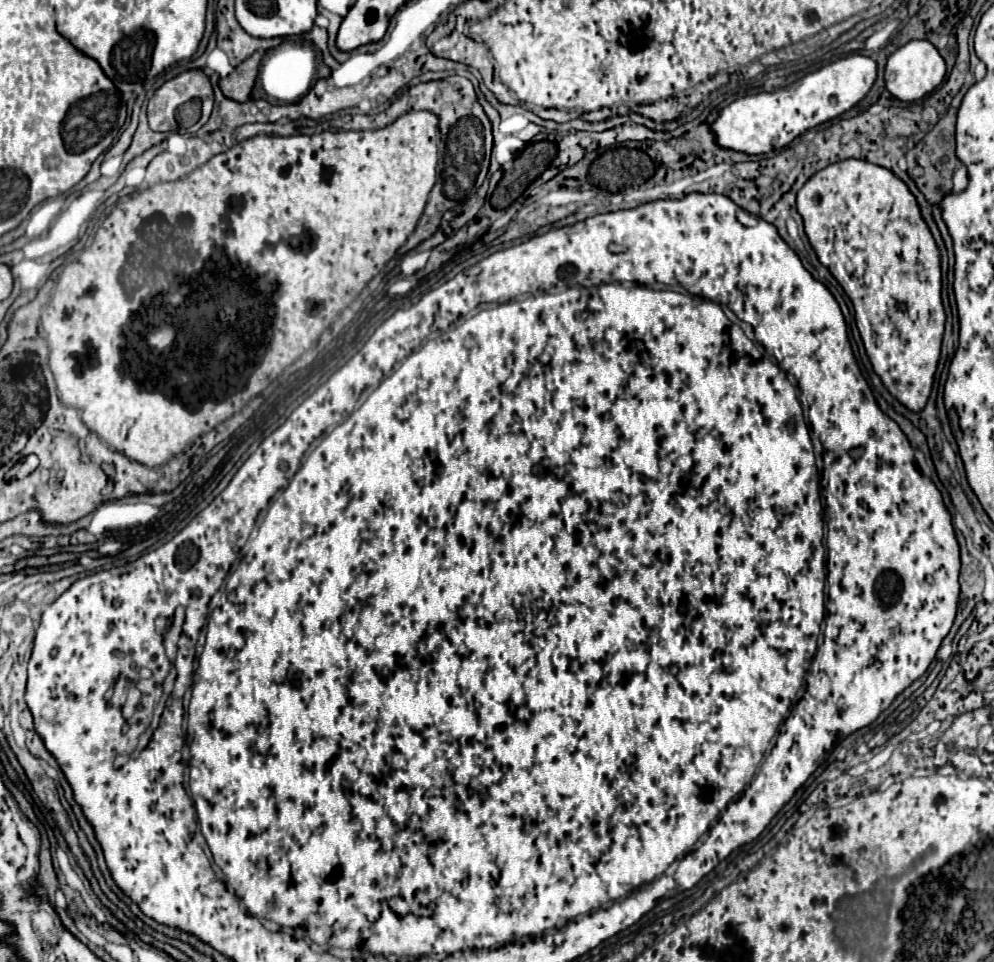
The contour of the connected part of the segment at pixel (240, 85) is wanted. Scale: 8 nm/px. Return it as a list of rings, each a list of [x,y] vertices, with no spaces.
[[[263,52],[251,54],[243,64],[239,64],[227,78],[219,80],[219,88],[225,98],[231,98],[235,102],[245,102],[251,94],[253,82],[257,78],[257,70],[261,64]]]

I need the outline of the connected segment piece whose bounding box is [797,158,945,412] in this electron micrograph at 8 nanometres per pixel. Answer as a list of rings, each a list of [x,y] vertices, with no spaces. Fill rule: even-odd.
[[[851,158],[851,160],[829,164],[827,168],[819,170],[813,178],[809,178],[805,182],[805,186],[797,192],[797,210],[803,216],[807,238],[811,242],[813,250],[817,252],[821,264],[831,270],[831,274],[837,278],[837,282],[843,286],[843,290],[853,300],[857,328],[859,328],[861,340],[865,344],[865,352],[867,352],[867,356],[869,356],[869,360],[873,364],[875,374],[887,386],[891,396],[895,396],[895,400],[899,400],[903,406],[907,406],[913,412],[921,412],[925,408],[927,400],[929,400],[929,394],[931,394],[931,388],[933,388],[935,370],[937,370],[937,362],[939,362],[939,354],[941,354],[941,340],[943,340],[943,326],[945,326],[945,308],[943,308],[943,302],[941,302],[941,256],[939,256],[937,244],[935,244],[935,240],[931,236],[931,230],[929,230],[929,226],[925,224],[925,220],[921,216],[921,210],[919,210],[919,204],[917,204],[915,196],[911,194],[907,184],[901,178],[897,178],[889,168],[883,168],[883,166],[865,162],[865,160]]]

